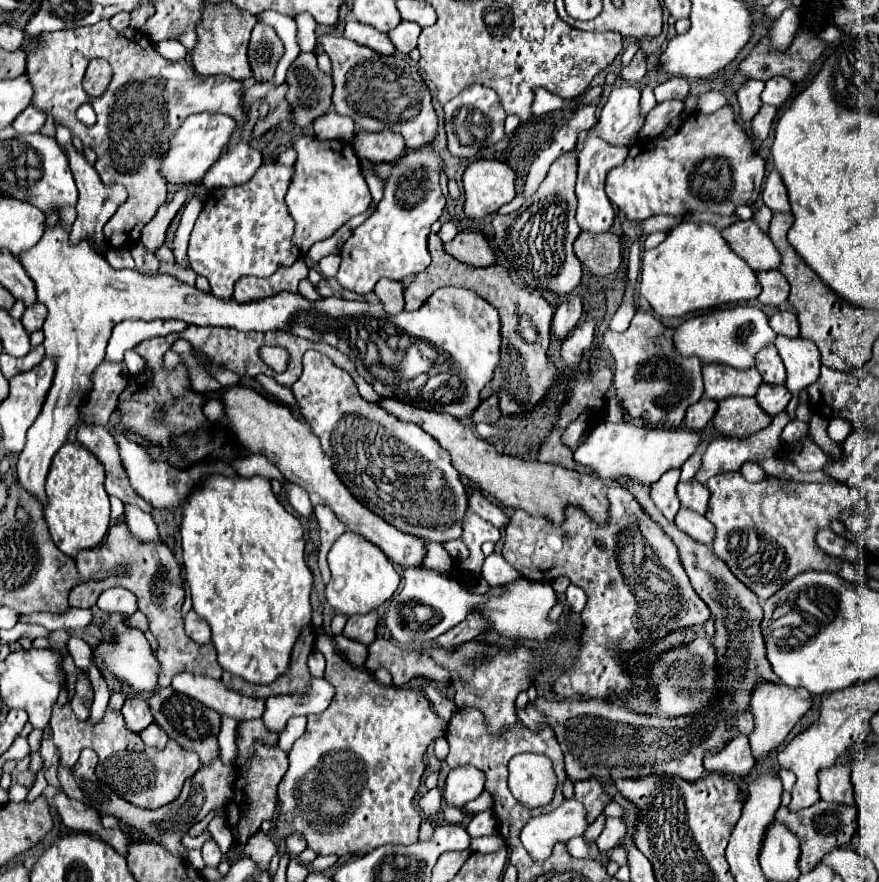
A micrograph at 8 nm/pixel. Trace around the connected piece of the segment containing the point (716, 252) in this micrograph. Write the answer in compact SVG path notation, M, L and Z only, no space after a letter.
M679 223L667 239L643 253L639 293L659 317L683 317L691 311L755 299L761 293L755 271L727 245L711 223Z

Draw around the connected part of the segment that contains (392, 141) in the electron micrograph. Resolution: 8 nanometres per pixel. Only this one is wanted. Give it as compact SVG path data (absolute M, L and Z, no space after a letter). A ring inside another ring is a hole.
M361 131L355 141L355 153L359 157L371 159L373 163L397 163L397 159L405 155L405 145L403 137L391 131Z

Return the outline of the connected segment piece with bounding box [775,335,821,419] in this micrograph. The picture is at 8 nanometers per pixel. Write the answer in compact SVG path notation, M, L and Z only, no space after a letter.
M779 335L775 339L775 347L785 363L787 369L787 389L791 391L793 399L787 405L787 415L795 419L795 409L797 409L797 395L803 387L809 387L817 377L819 377L819 367L821 367L821 357L819 349L811 339L803 337L783 337Z

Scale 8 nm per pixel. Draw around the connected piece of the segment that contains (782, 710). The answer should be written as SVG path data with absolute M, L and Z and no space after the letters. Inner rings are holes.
M761 681L755 685L753 693L751 693L751 709L755 715L755 729L749 735L751 741L751 751L755 759L767 757L777 745L781 745L785 741L785 737L789 735L789 731L795 727L795 723L809 711L809 707L813 705L811 693L805 687L787 687L781 683L771 683L771 681Z

